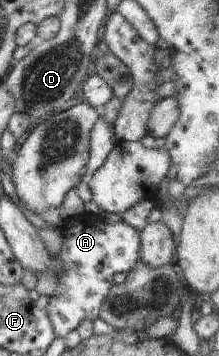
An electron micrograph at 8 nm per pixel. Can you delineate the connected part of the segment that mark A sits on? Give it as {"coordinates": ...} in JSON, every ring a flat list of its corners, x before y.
{"coordinates":[[68,218,63,221,65,225,59,226,59,230,64,237,63,245,60,249,59,260,61,260,61,272,63,275,57,276,57,294,50,296,50,303,46,306,45,312,51,320,51,326,55,330,56,338,65,338,73,329,79,328,83,320,95,320,99,317,99,311,109,289,113,285,113,276,119,272,129,272,139,260,141,260,141,236,139,231,129,226,127,222,121,220,114,224,99,222,99,220,77,220]]}

